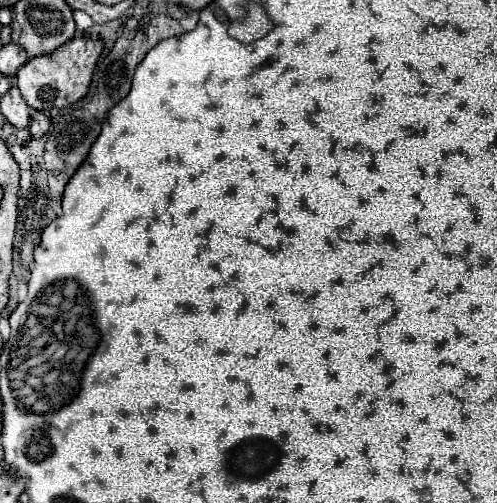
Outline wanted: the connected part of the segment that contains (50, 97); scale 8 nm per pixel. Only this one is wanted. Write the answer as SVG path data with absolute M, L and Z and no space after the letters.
M75 36L71 38L65 46L59 46L57 50L53 50L53 54L41 54L41 58L31 58L25 62L25 66L21 66L21 70L17 70L17 86L21 90L21 96L25 98L25 102L35 108L35 110L51 110L55 108L63 108L67 104L77 102L79 98L83 98L89 90L91 84L91 76L93 76L93 68L97 64L97 58L103 50L103 42L97 38L89 38L89 36Z

